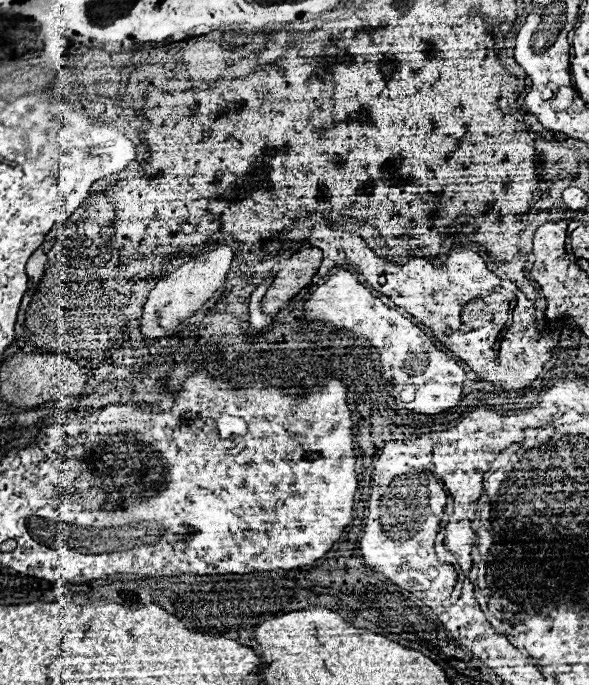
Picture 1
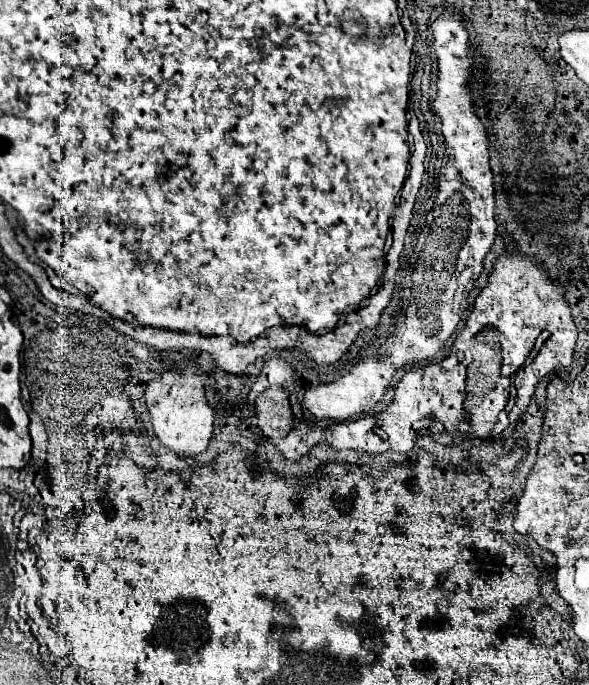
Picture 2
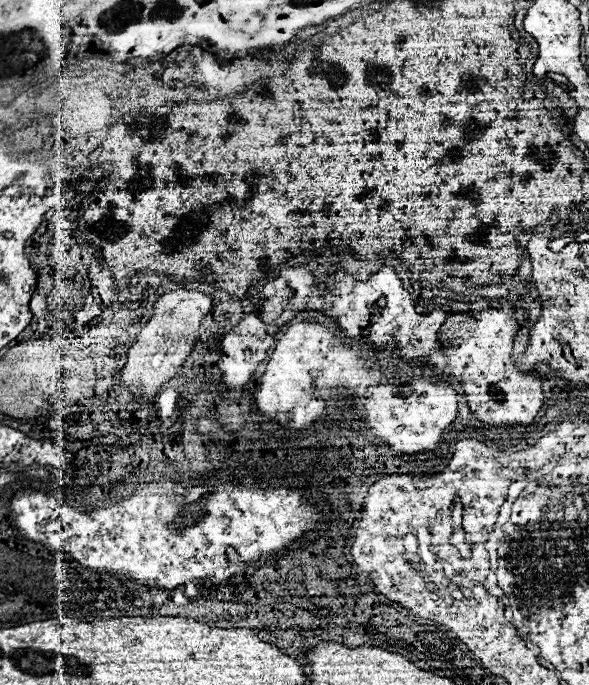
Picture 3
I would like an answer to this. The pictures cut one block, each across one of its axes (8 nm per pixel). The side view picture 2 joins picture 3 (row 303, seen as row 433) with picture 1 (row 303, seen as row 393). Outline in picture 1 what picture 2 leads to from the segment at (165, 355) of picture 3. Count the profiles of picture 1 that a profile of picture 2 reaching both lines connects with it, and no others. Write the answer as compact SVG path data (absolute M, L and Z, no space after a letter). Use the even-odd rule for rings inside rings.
M218 244L216 248L208 248L206 252L196 254L194 258L186 260L178 270L156 280L142 306L142 318L140 318L142 338L158 340L158 338L174 336L176 326L184 318L200 310L208 302L208 298L224 284L228 268L230 268L230 258L232 258L232 248L226 244Z

